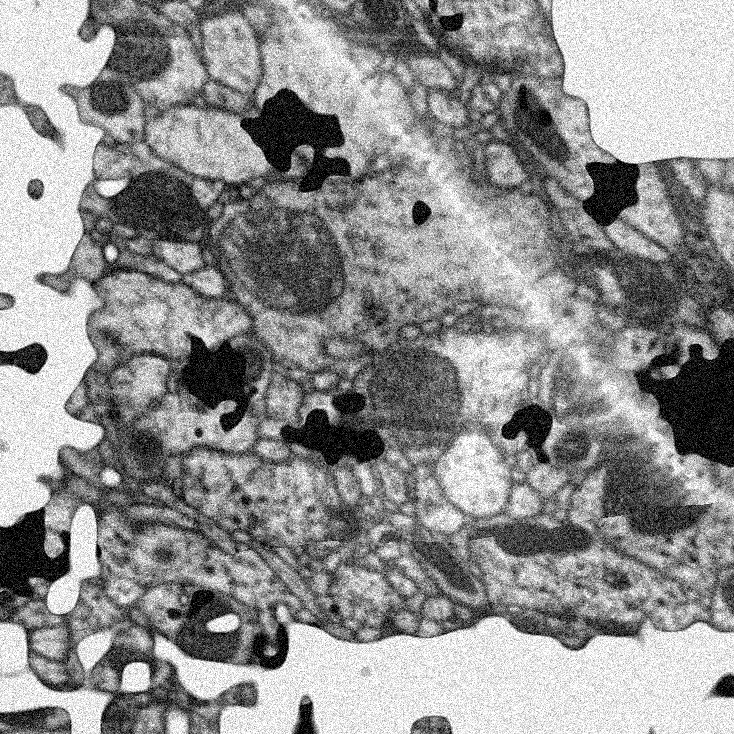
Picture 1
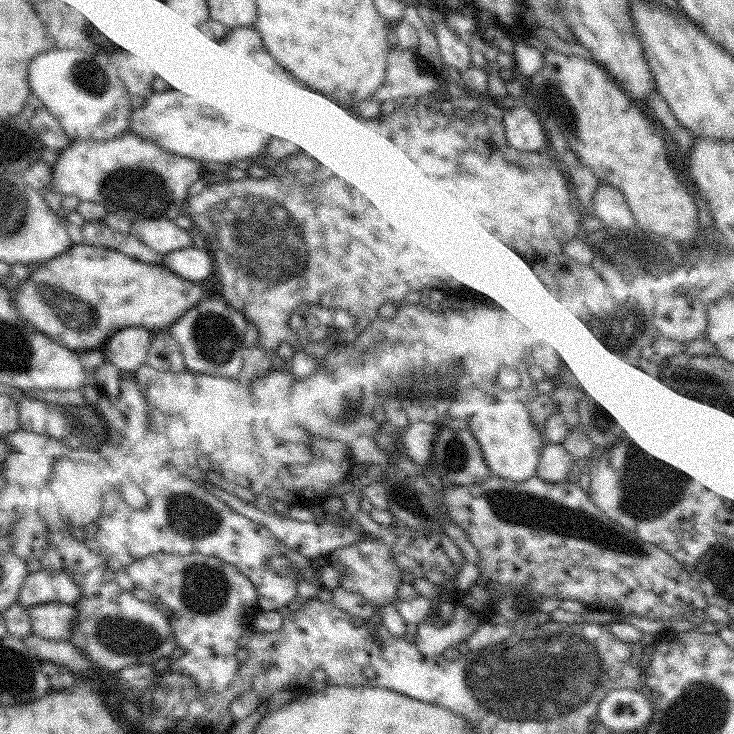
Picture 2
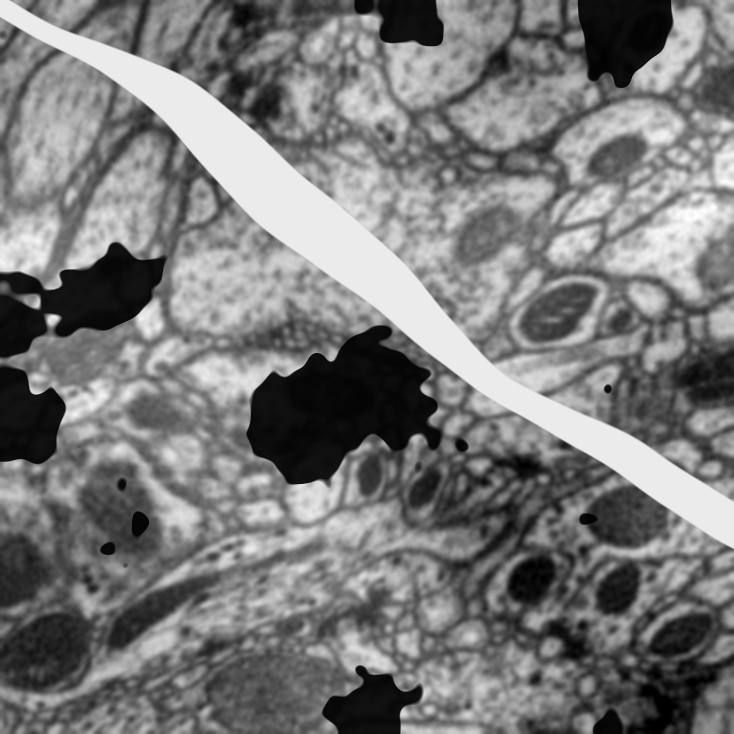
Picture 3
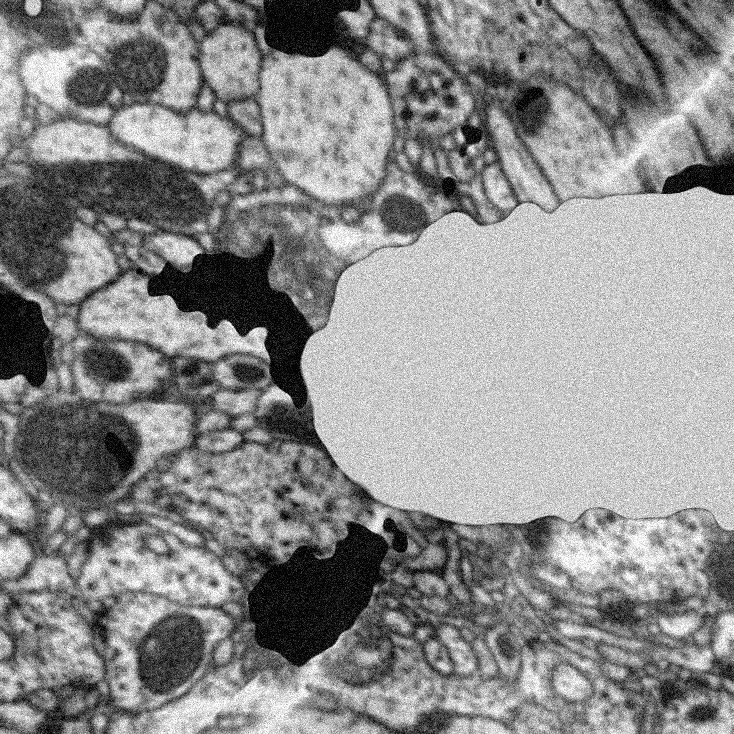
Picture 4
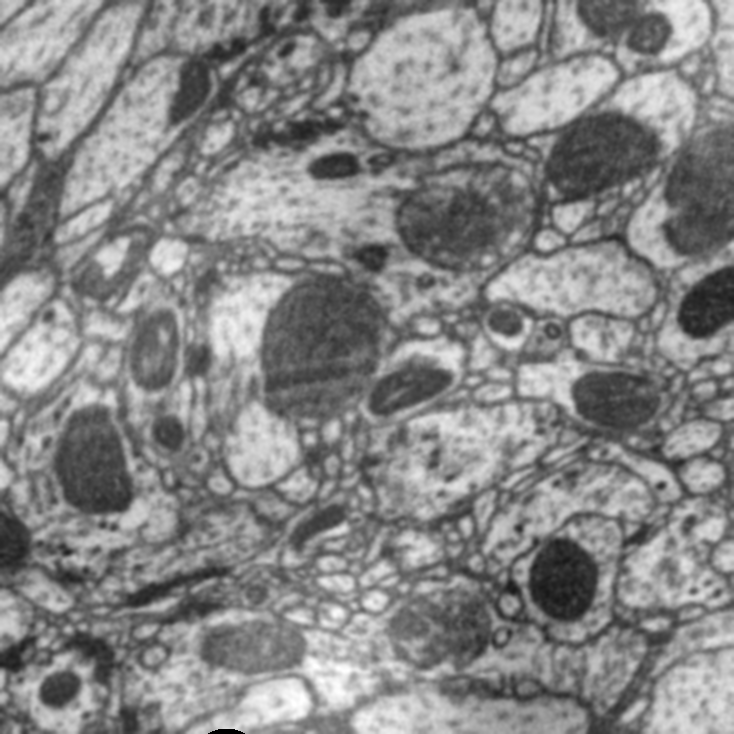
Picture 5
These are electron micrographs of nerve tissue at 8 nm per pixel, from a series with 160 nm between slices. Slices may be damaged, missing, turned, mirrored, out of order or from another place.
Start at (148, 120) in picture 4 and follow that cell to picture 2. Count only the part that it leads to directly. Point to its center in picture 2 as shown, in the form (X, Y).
(202, 120)

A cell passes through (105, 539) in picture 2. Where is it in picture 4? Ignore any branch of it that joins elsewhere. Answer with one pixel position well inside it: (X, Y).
(119, 561)

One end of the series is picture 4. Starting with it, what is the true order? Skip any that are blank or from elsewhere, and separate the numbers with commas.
4, 5, 1, 2, 3

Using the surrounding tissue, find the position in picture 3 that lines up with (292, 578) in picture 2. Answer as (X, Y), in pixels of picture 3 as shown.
(525, 593)

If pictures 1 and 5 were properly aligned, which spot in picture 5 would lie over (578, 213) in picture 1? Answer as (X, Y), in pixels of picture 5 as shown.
(141, 186)

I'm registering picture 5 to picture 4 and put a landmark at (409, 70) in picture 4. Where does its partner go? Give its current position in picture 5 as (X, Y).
(325, 46)

